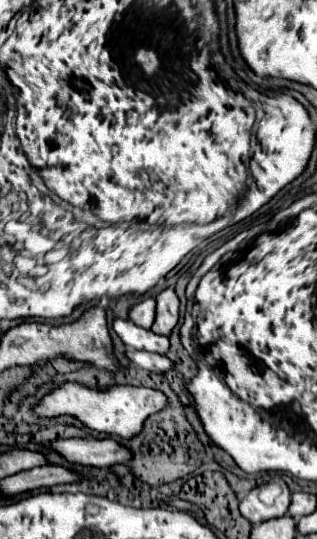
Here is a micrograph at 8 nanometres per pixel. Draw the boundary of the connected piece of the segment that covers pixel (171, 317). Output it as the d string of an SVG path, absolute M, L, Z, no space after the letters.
M175 289L161 291L155 297L155 301L157 301L157 317L155 317L155 323L153 323L151 331L169 337L171 331L175 329L175 325L179 323L179 305L181 305L181 301L179 301Z

